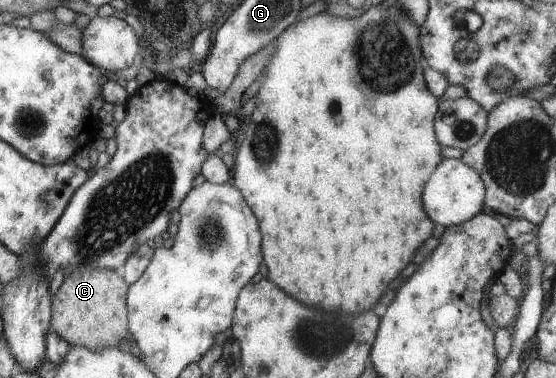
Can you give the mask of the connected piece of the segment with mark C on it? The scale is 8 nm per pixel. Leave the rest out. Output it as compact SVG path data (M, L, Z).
M88 262L74 267L64 275L57 292L51 298L49 326L70 347L100 351L106 347L124 345L127 330L125 296L127 284L114 270L93 269Z

